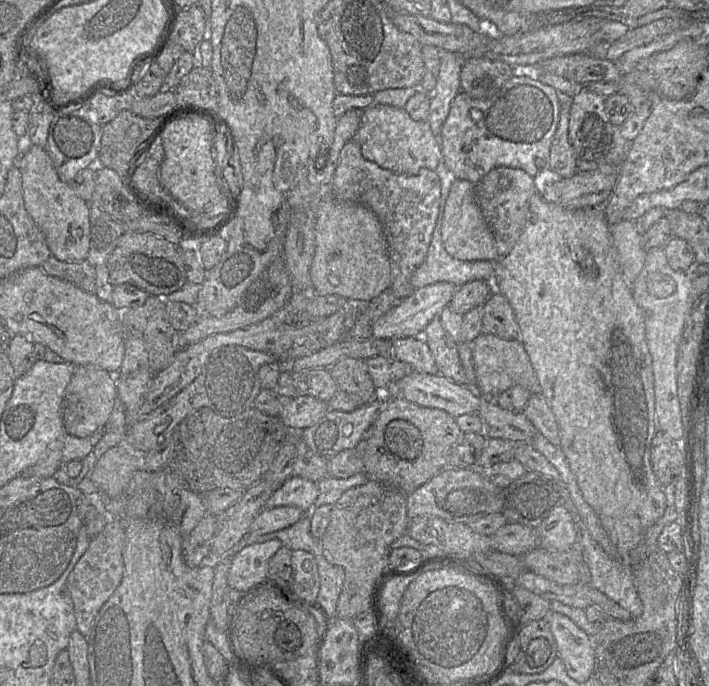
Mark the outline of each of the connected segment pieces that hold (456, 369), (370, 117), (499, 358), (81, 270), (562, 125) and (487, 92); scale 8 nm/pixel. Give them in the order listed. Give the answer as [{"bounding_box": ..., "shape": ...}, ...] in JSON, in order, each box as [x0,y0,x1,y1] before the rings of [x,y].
[{"bounding_box":[422,317,468,385],"shape":[[[439,317],[430,321],[422,338],[428,345],[436,362],[438,373],[452,382],[468,385],[455,344],[441,325]]]},{"bounding_box":[352,105,441,176],"shape":[[[377,105],[362,112],[361,123],[352,139],[361,147],[363,157],[383,169],[405,176],[415,175],[421,170],[435,171],[441,161],[439,140],[433,135],[428,121],[415,121],[404,110],[390,105]]]},{"bounding_box":[471,333,541,399],"shape":[[[481,333],[471,342],[475,369],[474,390],[486,399],[495,399],[503,391],[519,385],[530,394],[541,393],[540,384],[520,340],[503,340]]]},{"bounding_box":[40,255,96,294],"shape":[[[51,255],[40,268],[50,276],[69,281],[83,291],[96,294],[96,273],[86,259],[67,263]]]},{"bounding_box":[548,97,577,178],"shape":[[[573,97],[560,104],[560,114],[557,129],[553,136],[548,168],[556,172],[561,178],[572,176],[576,171],[577,155],[569,141],[569,116]]]},{"bounding_box":[460,57,518,99],"shape":[[[466,57],[460,72],[460,89],[475,99],[490,98],[515,73],[518,72],[502,61]]]}]

